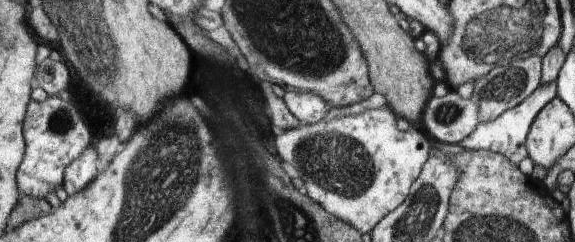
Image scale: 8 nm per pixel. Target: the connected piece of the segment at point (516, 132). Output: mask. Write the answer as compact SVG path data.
M552 81L551 83L540 84L532 94L529 94L529 96L522 102L519 102L514 108L509 108L502 114L499 114L497 119L478 123L475 132L473 132L473 134L471 134L464 142L461 142L460 146L471 153L477 150L498 153L513 165L517 165L526 157L524 143L535 116L539 113L539 110L554 97L556 97L555 82Z

